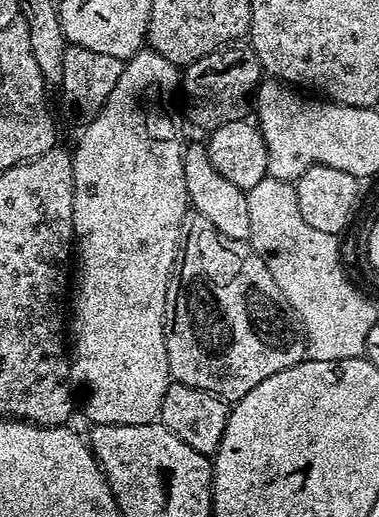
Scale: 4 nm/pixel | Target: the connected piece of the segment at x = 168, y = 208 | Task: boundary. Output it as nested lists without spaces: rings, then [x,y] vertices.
[[[152,49],[136,51],[131,58],[124,60],[119,81],[111,89],[111,97],[103,105],[101,112],[84,124],[81,140],[77,148],[72,148],[73,156],[73,238],[75,240],[75,290],[71,295],[71,362],[69,377],[76,394],[79,407],[85,410],[90,424],[110,423],[111,425],[143,425],[154,422],[161,414],[163,393],[167,393],[171,376],[167,365],[167,345],[165,344],[165,325],[167,308],[171,303],[171,276],[179,259],[179,244],[183,234],[183,224],[191,204],[187,193],[187,181],[183,173],[183,142],[177,136],[177,127],[173,124],[173,94],[179,91],[179,68],[167,57],[159,57]]]

